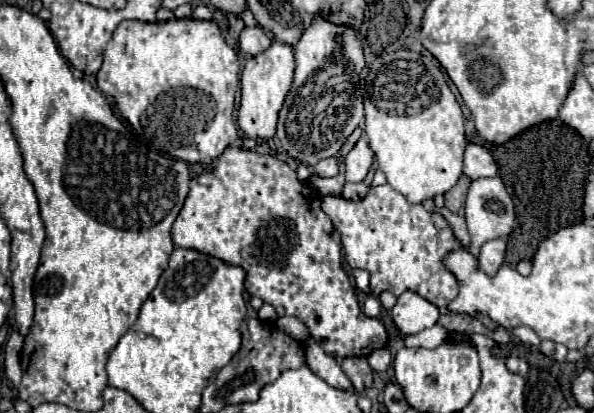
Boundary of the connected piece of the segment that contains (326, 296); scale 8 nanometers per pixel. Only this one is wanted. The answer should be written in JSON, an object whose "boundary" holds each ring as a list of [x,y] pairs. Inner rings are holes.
{"boundary":[[[233,147],[225,149],[211,173],[191,179],[189,195],[173,223],[171,237],[177,247],[197,249],[231,265],[243,267],[247,271],[247,293],[265,299],[275,307],[279,317],[293,315],[303,321],[309,335],[323,347],[325,353],[337,359],[359,357],[365,353],[369,355],[371,351],[385,347],[387,333],[379,319],[371,319],[361,311],[349,277],[341,267],[341,247],[331,237],[331,229],[329,217],[321,211],[317,191],[297,181],[297,173],[287,163],[271,155],[259,155],[255,151]]]}

